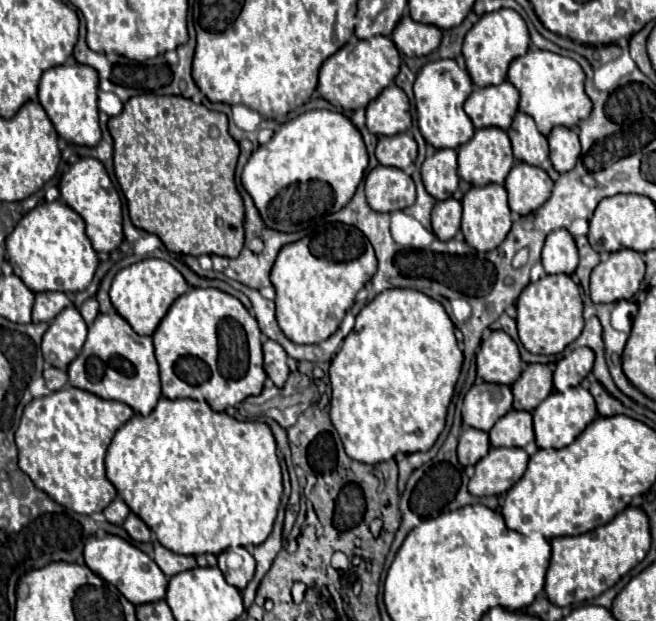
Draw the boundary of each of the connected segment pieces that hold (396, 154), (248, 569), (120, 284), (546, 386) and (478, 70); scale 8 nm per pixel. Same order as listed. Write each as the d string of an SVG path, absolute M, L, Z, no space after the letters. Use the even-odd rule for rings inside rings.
M410 132L380 136L376 146L376 158L384 166L396 166L400 170L406 170L416 160L416 140Z
M246 548L224 550L218 554L218 568L228 584L244 590L254 576L254 556Z
M146 258L128 268L122 268L114 276L112 288L110 288L110 300L118 310L118 314L134 328L136 334L152 336L152 332L168 312L170 304L188 288L190 286L184 280L184 276L170 262L158 260L158 258Z
M528 364L522 376L512 384L514 408L532 412L552 392L552 370L548 364Z
M500 8L496 12L484 14L464 38L464 58L466 58L466 68L472 76L472 82L476 86L502 84L506 80L510 62L518 56L524 56L528 52L528 46L530 46L530 34L528 34L526 22L516 10Z

